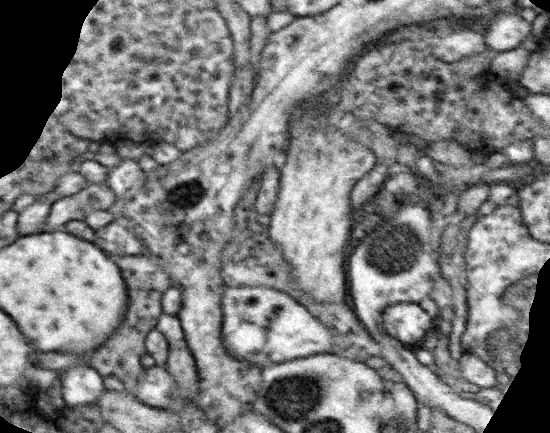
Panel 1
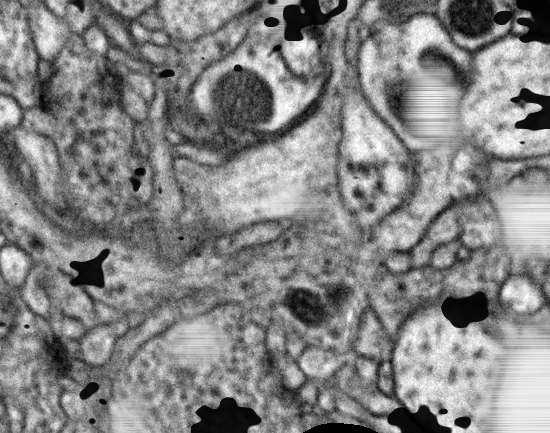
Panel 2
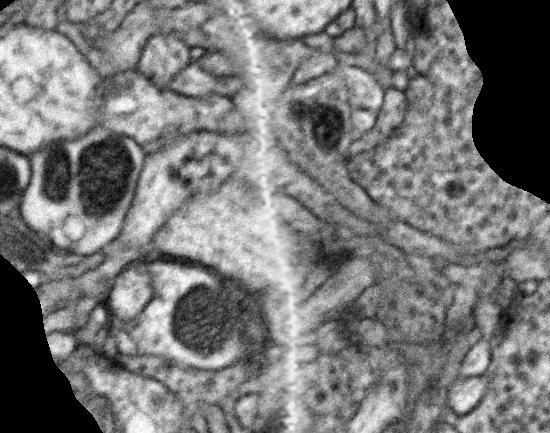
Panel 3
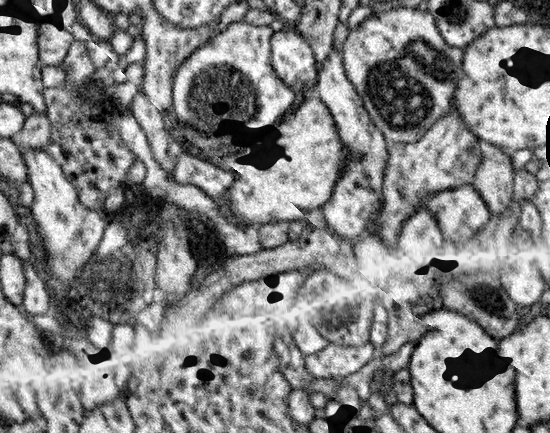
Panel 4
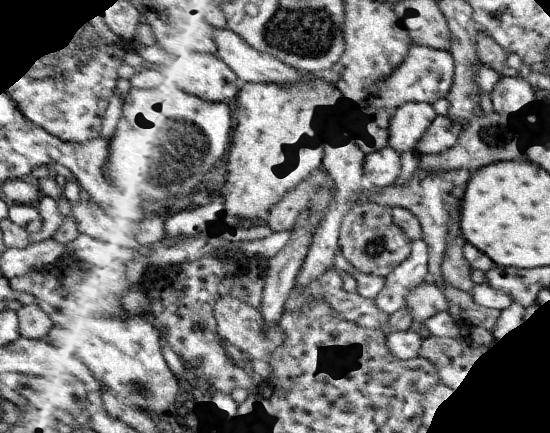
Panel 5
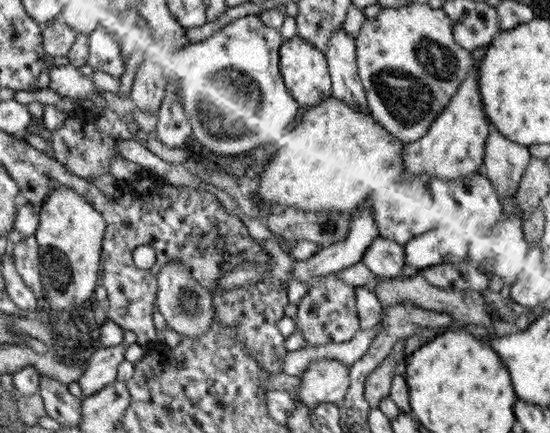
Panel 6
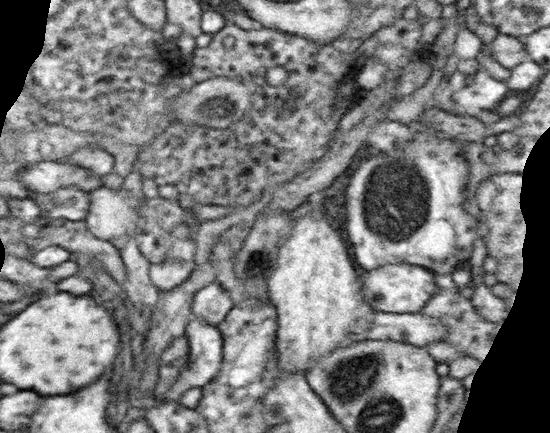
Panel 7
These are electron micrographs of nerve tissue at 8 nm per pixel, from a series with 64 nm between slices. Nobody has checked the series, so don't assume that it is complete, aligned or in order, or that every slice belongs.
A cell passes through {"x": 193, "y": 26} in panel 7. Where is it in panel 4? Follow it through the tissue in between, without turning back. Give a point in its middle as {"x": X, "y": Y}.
{"x": 98, "y": 387}

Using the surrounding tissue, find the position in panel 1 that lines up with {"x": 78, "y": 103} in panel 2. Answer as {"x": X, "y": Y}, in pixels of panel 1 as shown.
{"x": 472, "y": 103}

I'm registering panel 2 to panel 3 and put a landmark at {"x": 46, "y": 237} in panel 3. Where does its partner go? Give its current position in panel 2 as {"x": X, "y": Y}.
{"x": 398, "y": 21}

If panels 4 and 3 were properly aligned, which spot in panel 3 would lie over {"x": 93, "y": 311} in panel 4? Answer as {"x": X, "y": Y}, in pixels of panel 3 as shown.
{"x": 451, "y": 308}

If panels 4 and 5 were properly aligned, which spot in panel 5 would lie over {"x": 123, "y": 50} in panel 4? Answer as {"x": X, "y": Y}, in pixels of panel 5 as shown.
{"x": 63, "y": 195}

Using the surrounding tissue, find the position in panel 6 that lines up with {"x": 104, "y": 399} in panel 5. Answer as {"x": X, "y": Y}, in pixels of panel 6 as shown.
{"x": 25, "y": 247}

